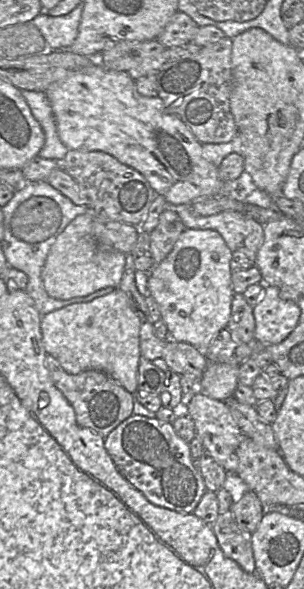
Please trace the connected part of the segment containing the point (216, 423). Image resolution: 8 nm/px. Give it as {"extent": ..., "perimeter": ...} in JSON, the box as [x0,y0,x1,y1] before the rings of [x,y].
{"extent":[186,393,246,474],"perimeter":[[[197,393],[190,398],[186,408],[187,415],[194,422],[196,437],[202,442],[205,451],[227,472],[235,474],[238,467],[236,450],[246,436],[234,421],[227,404]]]}

